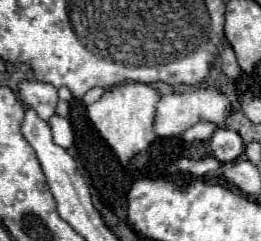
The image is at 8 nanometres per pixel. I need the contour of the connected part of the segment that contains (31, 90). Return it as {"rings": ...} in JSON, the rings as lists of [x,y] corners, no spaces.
{"rings":[[[21,81],[17,85],[17,95],[19,99],[37,111],[41,119],[49,119],[55,113],[55,105],[59,101],[57,89],[51,87],[49,83],[39,83],[39,81]]]}

